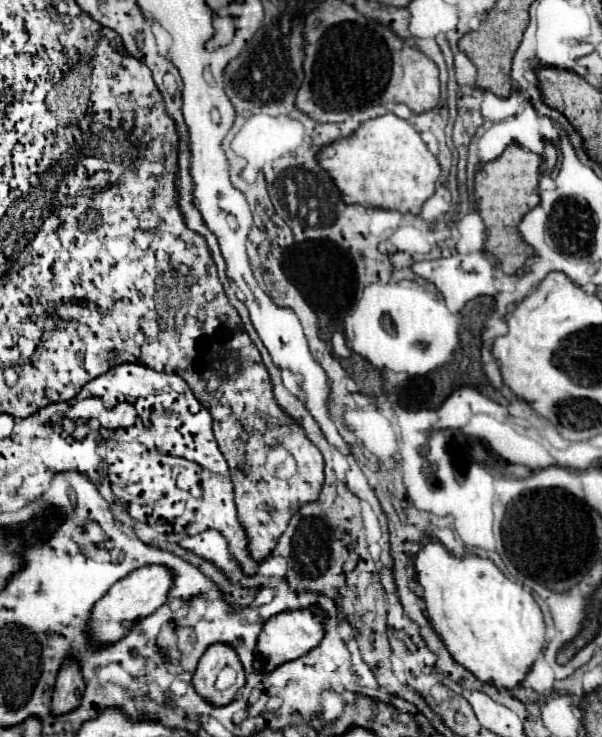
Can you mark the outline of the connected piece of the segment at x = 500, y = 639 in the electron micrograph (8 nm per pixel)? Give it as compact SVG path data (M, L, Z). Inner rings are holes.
M438 541L422 545L422 549L416 555L414 567L418 571L420 585L424 587L428 619L434 631L444 641L450 655L454 657L454 661L458 661L462 667L474 673L480 681L490 683L494 687L512 689L520 685L546 643L546 623L542 625L542 611L530 595L530 591L506 579L504 573L490 559L482 559L478 555L468 555L460 559L456 555L450 555Z

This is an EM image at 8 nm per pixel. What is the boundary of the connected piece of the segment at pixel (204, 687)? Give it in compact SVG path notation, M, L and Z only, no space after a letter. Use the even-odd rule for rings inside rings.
M214 643L206 649L206 653L200 657L200 663L196 667L196 673L194 673L194 689L204 697L208 699L210 703L230 703L232 699L236 699L238 691L244 687L246 679L244 679L244 667L236 655L236 651L226 645L226 643ZM226 665L232 665L238 673L236 677L236 683L224 691L218 691L214 687L214 681L216 681L216 675L222 667Z

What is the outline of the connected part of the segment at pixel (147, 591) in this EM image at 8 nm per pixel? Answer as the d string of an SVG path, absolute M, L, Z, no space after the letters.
M144 565L128 573L124 579L116 581L110 587L108 595L104 595L104 599L100 599L100 603L96 603L96 607L92 609L92 641L114 643L116 639L122 639L132 629L134 623L152 615L158 607L166 603L172 583L174 573L164 565Z

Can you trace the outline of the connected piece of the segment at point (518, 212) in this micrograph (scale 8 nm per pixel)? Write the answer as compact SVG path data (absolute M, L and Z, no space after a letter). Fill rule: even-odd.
M510 143L498 159L484 163L476 173L476 197L480 197L478 211L488 229L486 251L500 261L506 275L516 275L524 267L526 259L534 255L532 247L528 247L520 239L518 223L532 207L540 203L540 195L538 195L540 165L542 165L540 155L526 151L516 143Z

